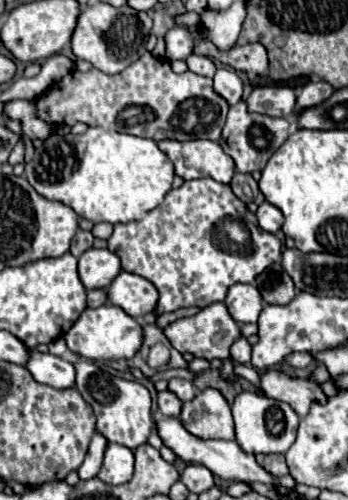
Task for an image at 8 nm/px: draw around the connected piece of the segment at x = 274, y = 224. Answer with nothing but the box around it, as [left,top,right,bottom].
[256,201,284,233]

